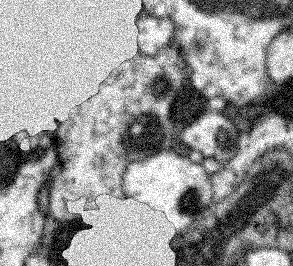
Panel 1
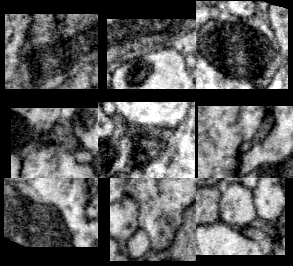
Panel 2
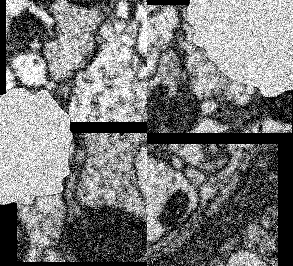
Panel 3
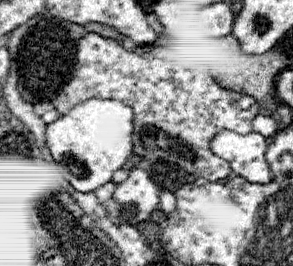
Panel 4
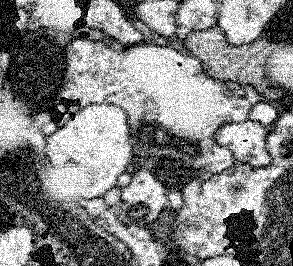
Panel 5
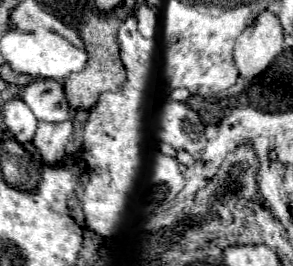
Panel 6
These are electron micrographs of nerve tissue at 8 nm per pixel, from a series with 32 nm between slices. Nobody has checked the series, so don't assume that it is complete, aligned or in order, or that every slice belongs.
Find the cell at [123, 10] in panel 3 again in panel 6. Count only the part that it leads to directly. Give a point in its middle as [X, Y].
[146, 17]

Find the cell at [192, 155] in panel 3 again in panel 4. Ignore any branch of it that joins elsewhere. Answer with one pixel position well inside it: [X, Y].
[134, 198]

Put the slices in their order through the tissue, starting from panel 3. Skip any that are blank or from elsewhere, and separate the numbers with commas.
3, 4, 5, 2, 1, 6

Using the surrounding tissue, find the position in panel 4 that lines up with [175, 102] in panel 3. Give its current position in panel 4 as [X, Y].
[178, 169]

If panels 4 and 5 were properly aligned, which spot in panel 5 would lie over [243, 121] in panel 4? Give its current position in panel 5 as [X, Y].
[241, 109]

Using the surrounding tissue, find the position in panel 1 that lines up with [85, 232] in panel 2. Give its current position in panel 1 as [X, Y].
[166, 0]

